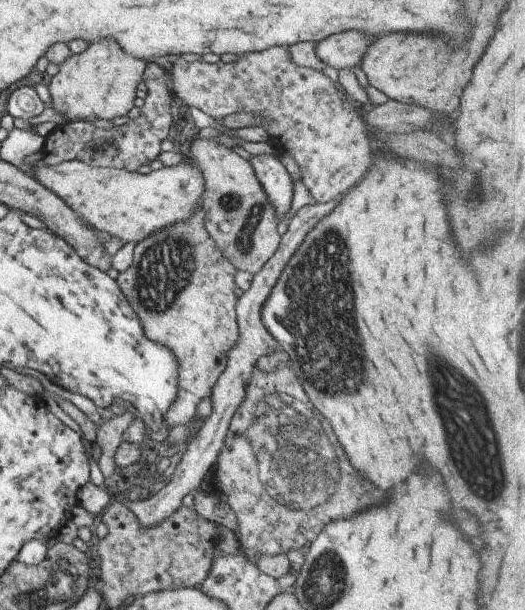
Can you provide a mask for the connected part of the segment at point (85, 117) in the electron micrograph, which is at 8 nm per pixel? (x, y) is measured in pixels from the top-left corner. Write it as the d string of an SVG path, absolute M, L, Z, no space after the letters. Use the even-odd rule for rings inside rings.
M96 42L90 44L82 54L78 56L70 56L64 62L59 64L58 72L50 77L47 89L50 95L51 107L56 112L60 112L63 120L60 125L68 124L72 121L89 122L94 118L100 120L112 120L118 116L125 115L135 98L136 84L141 81L146 64L142 60L130 58L127 54L122 54L122 50L118 48L116 42Z

